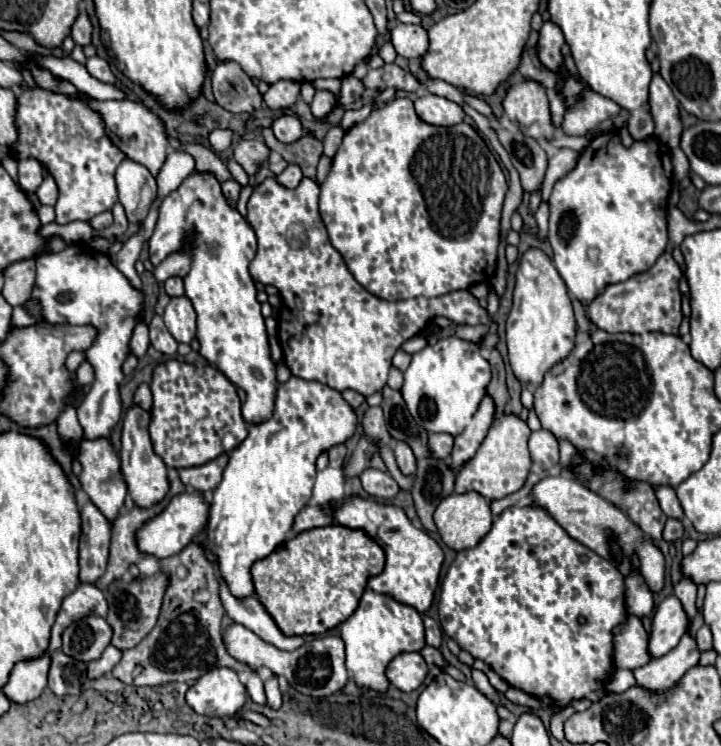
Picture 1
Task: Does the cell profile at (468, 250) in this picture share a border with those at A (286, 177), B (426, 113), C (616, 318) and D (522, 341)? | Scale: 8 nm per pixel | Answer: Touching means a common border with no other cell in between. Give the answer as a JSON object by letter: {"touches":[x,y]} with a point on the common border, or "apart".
{"A":"apart","B":{"touches":[431,123]},"C":"apart","D":"apart"}

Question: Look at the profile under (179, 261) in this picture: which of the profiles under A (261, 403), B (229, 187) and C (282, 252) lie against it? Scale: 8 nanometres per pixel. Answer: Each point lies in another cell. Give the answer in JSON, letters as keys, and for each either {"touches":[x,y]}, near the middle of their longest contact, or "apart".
{"A":{"touches":[175,252]},"B":"apart","C":"apart"}

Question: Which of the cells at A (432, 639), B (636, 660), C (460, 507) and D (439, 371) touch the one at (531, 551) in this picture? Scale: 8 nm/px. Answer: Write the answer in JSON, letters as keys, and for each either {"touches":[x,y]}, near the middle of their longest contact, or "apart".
{"A":{"touches":[441,627]},"B":{"touches":[611,641]},"C":{"touches":[480,539]},"D":"apart"}

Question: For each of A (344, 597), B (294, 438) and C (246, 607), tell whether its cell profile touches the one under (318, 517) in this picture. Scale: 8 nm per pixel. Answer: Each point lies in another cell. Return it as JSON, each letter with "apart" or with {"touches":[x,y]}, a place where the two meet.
{"A":{"touches":[311,529]},"B":{"touches":[295,516]},"C":"apart"}

